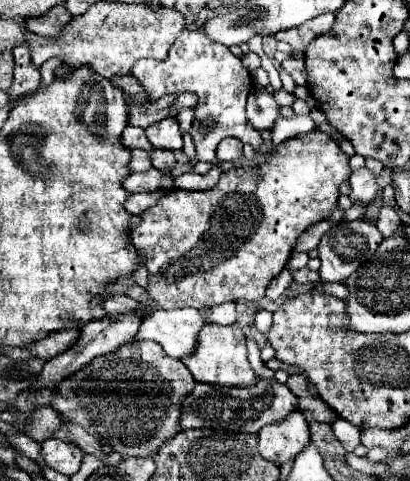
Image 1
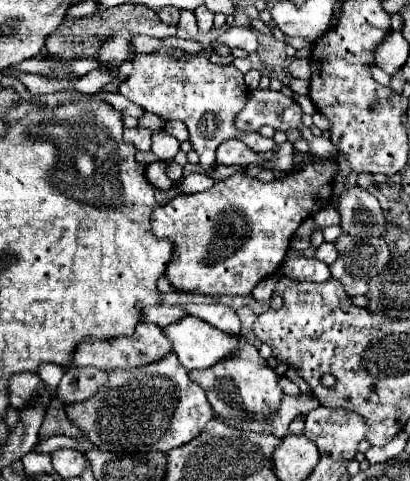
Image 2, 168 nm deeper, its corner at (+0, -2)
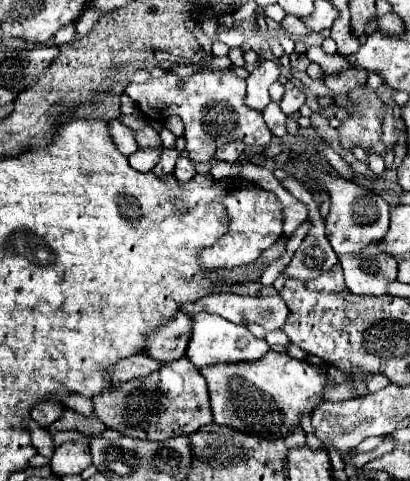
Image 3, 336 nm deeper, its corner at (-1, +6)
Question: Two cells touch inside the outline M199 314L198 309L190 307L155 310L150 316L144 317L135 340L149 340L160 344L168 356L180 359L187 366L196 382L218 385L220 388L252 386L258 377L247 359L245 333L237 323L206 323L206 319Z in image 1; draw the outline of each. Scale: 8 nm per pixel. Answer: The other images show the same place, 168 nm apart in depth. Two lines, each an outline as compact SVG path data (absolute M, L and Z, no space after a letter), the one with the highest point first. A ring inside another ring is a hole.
M190 307L155 310L144 317L135 340L157 342L172 358L190 356L195 351L199 332L206 324L206 319L199 314L198 309Z
M206 323L197 337L195 351L190 356L181 358L196 382L218 385L223 388L234 386L252 386L258 378L249 364L246 348L246 335L237 323L220 325Z

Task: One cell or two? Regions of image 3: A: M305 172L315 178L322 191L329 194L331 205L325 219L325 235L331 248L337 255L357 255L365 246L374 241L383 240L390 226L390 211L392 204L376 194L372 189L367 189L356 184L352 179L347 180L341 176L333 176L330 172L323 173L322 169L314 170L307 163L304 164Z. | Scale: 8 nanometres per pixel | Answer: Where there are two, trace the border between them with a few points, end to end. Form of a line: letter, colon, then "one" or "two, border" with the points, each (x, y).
A: one

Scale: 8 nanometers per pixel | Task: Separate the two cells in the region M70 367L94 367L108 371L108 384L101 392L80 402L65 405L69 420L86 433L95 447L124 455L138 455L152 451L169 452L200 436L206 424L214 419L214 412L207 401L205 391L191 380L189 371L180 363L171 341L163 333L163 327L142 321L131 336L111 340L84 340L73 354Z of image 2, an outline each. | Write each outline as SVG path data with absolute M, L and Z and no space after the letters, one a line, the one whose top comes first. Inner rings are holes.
M142 321L135 327L131 336L112 338L111 340L84 340L73 354L70 367L94 367L100 370L128 370L154 364L174 353L171 341L163 333L163 327L153 322Z
M174 353L145 367L108 371L108 384L101 392L83 401L66 404L65 411L69 420L86 433L87 439L95 447L124 455L152 451L167 453L200 436L206 424L215 418L205 391L191 380L189 371L179 363Z

